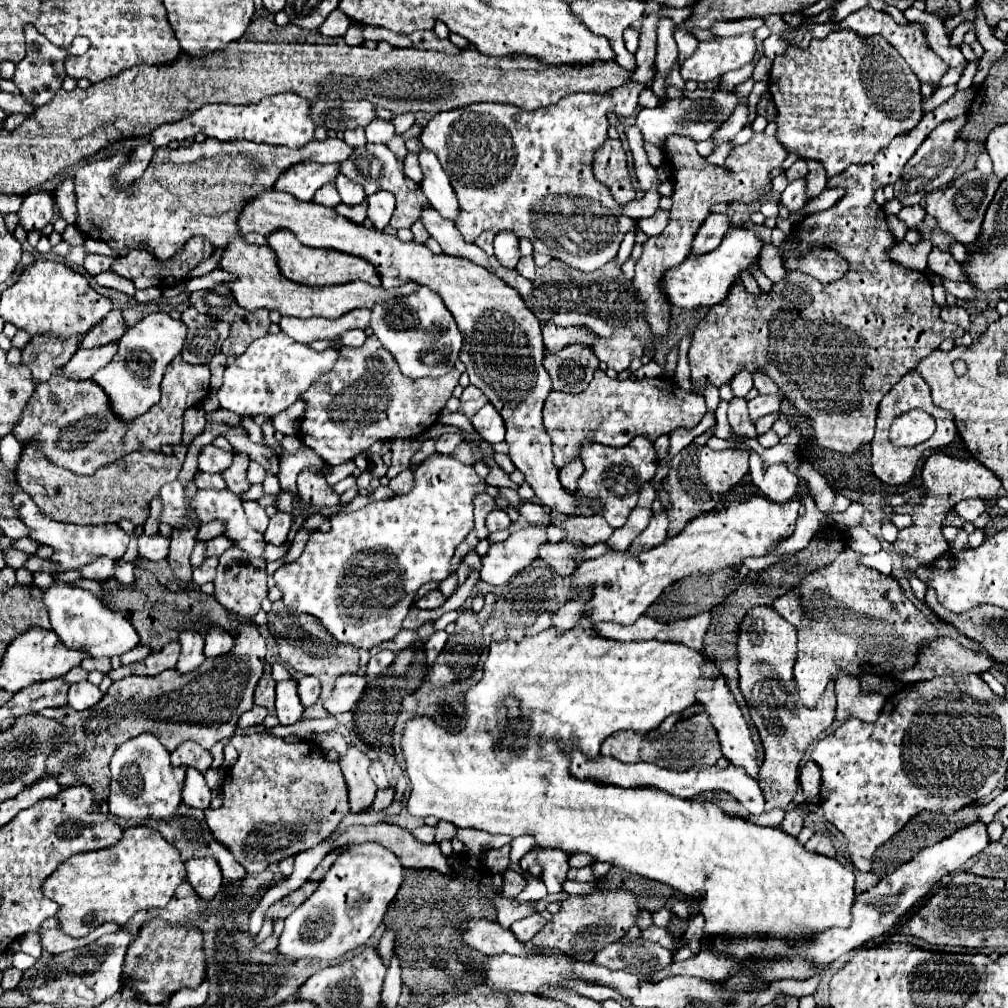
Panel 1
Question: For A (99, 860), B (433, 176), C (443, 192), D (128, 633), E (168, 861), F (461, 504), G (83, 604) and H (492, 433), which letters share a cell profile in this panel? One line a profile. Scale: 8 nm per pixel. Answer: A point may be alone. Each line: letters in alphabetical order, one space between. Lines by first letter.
A E
B C
D G
F
H

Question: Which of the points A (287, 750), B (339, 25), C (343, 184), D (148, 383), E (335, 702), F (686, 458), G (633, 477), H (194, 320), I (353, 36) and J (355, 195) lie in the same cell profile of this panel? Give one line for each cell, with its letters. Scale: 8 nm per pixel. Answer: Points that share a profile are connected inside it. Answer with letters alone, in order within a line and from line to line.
A
B
C J
D
E
F
G
H
I

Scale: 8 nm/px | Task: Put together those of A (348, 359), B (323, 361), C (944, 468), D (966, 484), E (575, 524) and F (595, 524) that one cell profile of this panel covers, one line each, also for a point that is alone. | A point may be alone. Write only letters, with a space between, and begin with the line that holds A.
A
B
C D
E F

